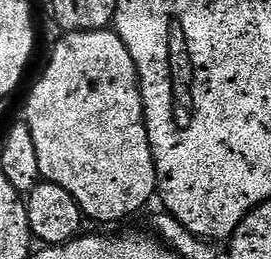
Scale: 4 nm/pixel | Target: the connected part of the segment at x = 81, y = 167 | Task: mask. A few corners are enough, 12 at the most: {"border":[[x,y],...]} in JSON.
{"border":[[113,30],[67,31],[26,100],[42,180],[87,221],[158,191]]}

